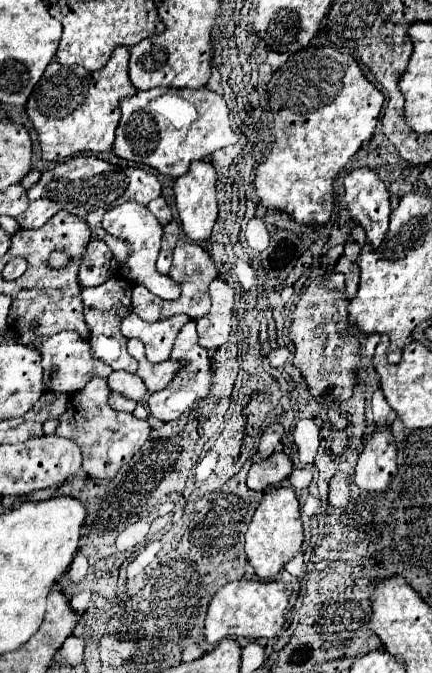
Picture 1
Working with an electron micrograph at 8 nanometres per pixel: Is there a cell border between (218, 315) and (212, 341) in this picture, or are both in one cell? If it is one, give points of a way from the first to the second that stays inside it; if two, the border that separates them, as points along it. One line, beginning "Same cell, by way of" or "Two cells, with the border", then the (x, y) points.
Same cell, by way of (213, 340)

